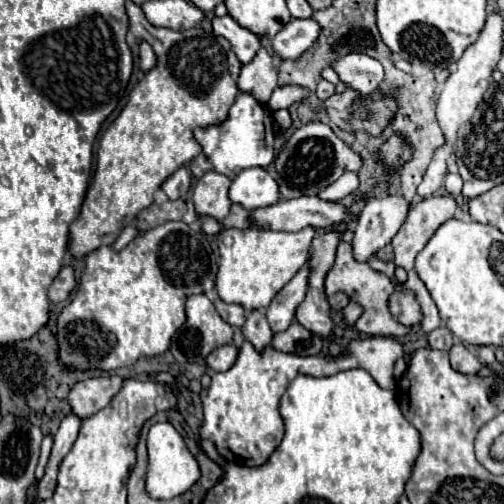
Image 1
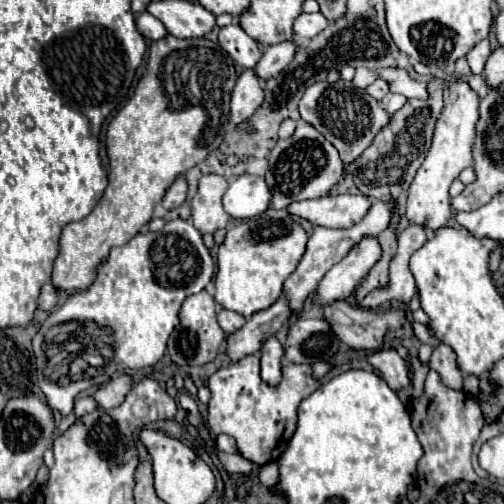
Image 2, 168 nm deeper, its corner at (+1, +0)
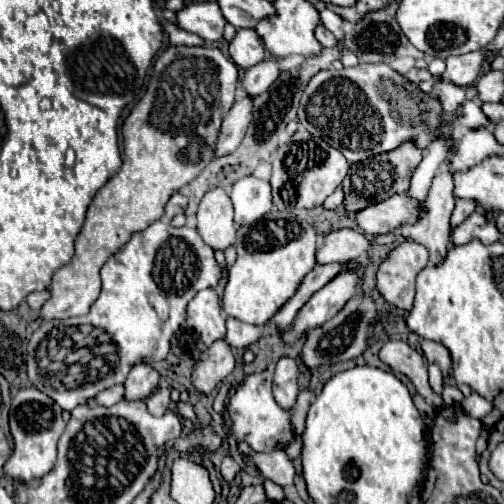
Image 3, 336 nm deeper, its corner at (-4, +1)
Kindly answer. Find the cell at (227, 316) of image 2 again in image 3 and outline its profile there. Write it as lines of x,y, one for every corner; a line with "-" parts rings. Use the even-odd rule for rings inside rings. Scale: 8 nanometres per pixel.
227,318
227,344
233,348
247,348
255,342
259,342
259,338
263,336
259,326
235,320
235,318

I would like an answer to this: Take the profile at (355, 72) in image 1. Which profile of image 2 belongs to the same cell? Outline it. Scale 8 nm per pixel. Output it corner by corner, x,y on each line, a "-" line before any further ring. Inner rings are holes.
386,67
386,69
376,69
378,77
384,79
390,87
392,93
400,93
408,99
416,97
416,99
426,99
426,83
422,81
414,81
408,77
408,73
404,69
394,69
394,67

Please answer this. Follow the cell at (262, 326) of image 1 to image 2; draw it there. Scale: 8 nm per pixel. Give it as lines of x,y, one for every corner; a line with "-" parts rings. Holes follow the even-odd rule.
270,337
270,341
262,341
260,349
260,367
262,367
262,379
270,385
276,385
280,381
280,365
282,365
282,345
276,337

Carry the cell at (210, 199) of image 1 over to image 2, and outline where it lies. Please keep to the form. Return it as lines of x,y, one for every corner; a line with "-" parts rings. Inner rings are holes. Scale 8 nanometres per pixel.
204,175
192,199
192,223
200,233
214,233
230,223
230,215
222,207
226,179
220,175

